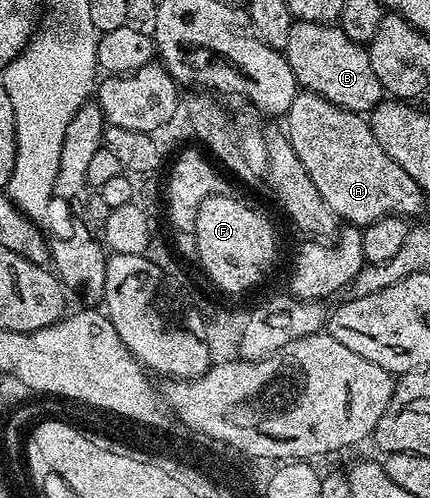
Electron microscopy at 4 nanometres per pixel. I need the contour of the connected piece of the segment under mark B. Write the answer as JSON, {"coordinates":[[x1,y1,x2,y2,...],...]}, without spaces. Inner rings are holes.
{"coordinates":[[293,20,290,40,282,52,301,90,322,95,330,103,361,115,370,114,385,100,382,83,378,83,378,75,374,75,374,67,370,67,367,48,361,42,347,37,339,24,323,25,313,21]]}

